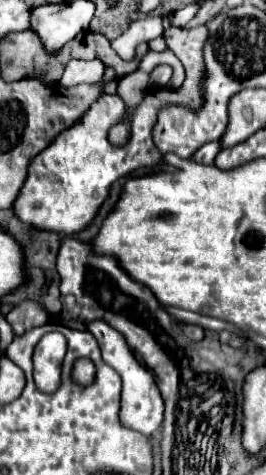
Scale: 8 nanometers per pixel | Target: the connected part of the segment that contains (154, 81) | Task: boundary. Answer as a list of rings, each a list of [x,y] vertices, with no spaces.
[[[159,65],[159,67],[155,67],[153,73],[151,73],[151,85],[159,85],[159,87],[169,85],[171,73],[173,73],[173,69],[171,69],[169,65]]]

